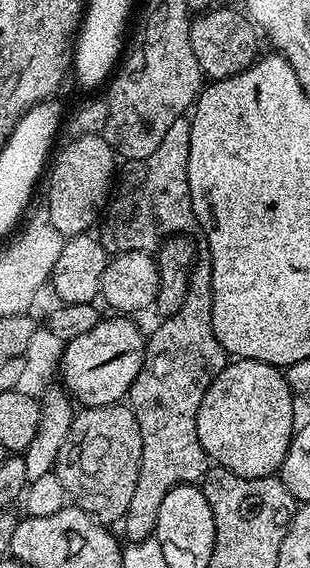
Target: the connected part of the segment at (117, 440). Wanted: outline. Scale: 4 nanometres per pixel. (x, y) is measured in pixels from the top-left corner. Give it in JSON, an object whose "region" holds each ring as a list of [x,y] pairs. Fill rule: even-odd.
{"region":[[[127,403],[81,407],[73,415],[62,450],[58,450],[54,471],[75,507],[90,514],[99,524],[112,526],[115,520],[123,521],[130,506],[141,458],[142,430],[138,430],[138,418]]]}

